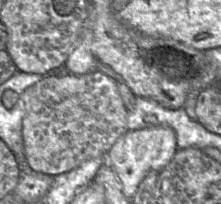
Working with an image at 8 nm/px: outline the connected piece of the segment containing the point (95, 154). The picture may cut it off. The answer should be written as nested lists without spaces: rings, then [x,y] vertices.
[[[96,70],[84,75],[50,73],[24,93],[23,140],[30,170],[57,176],[83,162],[107,157],[115,142],[128,131],[127,109],[108,76]]]

